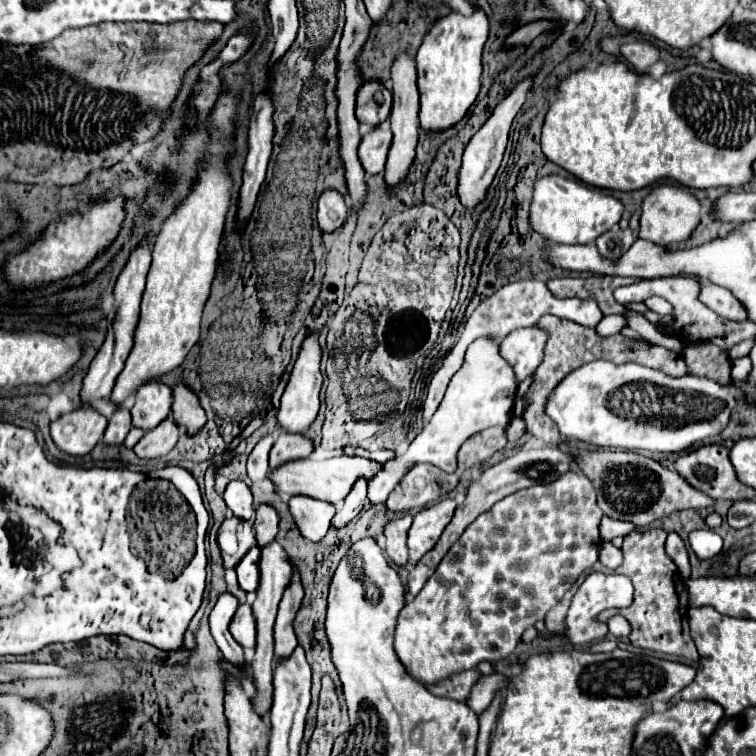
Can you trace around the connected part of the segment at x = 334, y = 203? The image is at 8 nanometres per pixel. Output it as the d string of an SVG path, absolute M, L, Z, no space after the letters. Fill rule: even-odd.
M326 189L318 199L316 217L322 231L338 229L348 217L348 207L344 203L344 197L334 189Z

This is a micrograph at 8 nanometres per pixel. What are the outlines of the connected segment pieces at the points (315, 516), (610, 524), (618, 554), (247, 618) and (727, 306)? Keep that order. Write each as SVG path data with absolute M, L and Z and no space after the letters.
M304 495L290 497L290 511L292 517L300 529L300 533L310 539L310 541L320 541L330 529L332 515L336 513L334 505L318 501L318 499L308 499Z
M608 515L602 517L602 523L600 523L600 535L628 535L632 533L636 527L632 523L626 523L626 521L618 521L618 519L612 519Z
M602 541L600 545L600 561L602 565L606 565L608 569L616 569L622 563L622 551L618 547L614 547L610 541Z
M244 603L238 607L238 611L230 623L230 629L232 629L234 639L244 649L254 651L254 647L256 647L256 619L254 619L250 603Z
M704 285L702 293L700 293L700 301L706 303L710 309L714 309L724 319L734 319L734 321L748 319L744 305L724 287Z

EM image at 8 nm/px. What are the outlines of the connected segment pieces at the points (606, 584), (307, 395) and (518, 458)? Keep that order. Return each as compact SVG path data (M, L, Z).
M590 573L586 581L580 585L578 593L572 599L568 617L566 617L566 631L562 634L571 644L584 645L596 639L604 639L608 627L596 621L596 615L606 607L629 606L633 601L634 587L630 579L624 575L608 575L604 573Z
M310 333L304 343L302 343L302 351L298 355L298 361L292 369L292 375L290 375L290 381L284 389L284 395L282 395L282 405L278 409L278 427L282 431L288 431L288 433L304 433L316 419L318 415L318 409L320 409L320 387L322 387L322 373L320 373L320 345L318 345L318 335L316 333Z
M550 445L550 447L542 447L542 449L528 449L528 451L518 451L516 455L488 467L482 477L478 481L474 481L470 487L468 487L468 493L466 493L466 499L464 499L464 505L460 505L452 517L452 521L448 523L448 527L444 529L444 535L438 539L436 547L432 547L432 551L428 551L418 563L416 563L416 569L410 571L408 575L408 593L410 595L416 595L424 583L432 577L432 573L436 571L438 563L442 561L442 557L448 553L448 549L454 545L454 541L458 541L458 537L464 533L464 529L484 511L488 511L494 503L498 503L500 499L520 491L520 489L526 489L526 487L532 487L532 485L538 485L538 483L552 483L554 479L558 479L560 475L564 475L564 471L568 471L572 467L572 457L564 451L560 451L558 447Z

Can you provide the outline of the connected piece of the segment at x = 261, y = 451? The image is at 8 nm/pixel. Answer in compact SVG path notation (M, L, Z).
M264 435L258 445L254 447L254 451L248 457L248 477L258 483L266 479L268 473L268 453L274 445L274 435Z

